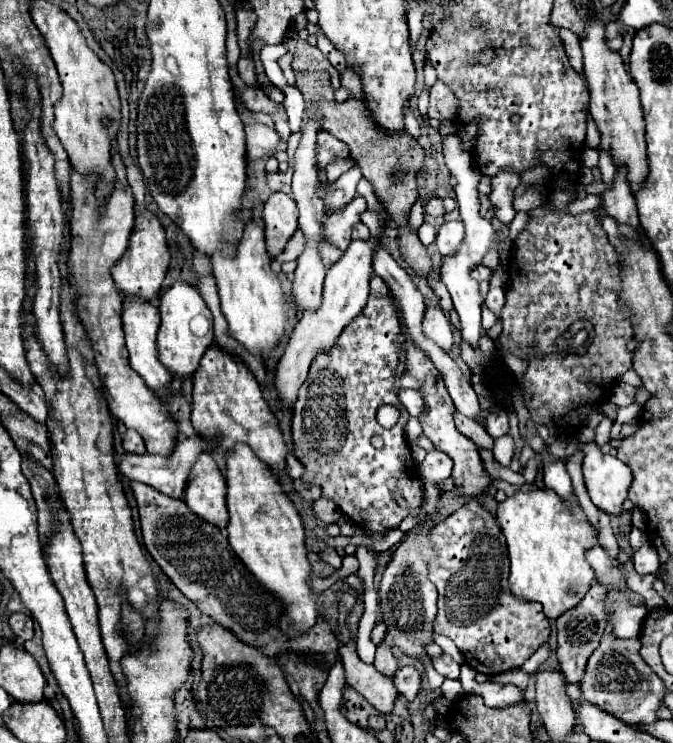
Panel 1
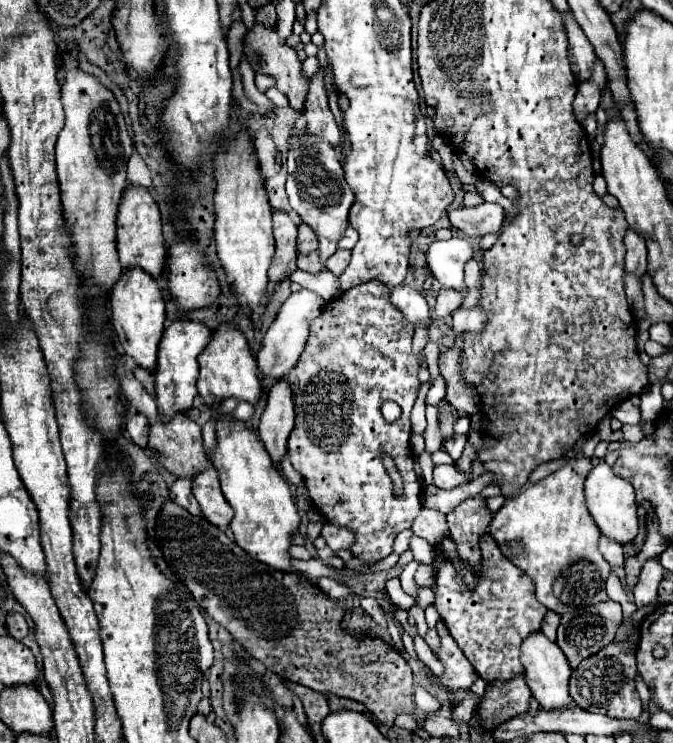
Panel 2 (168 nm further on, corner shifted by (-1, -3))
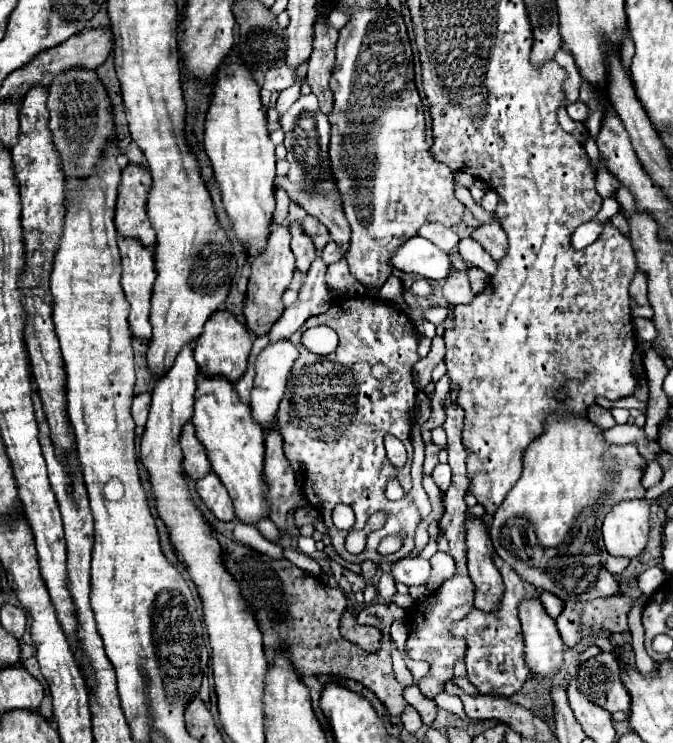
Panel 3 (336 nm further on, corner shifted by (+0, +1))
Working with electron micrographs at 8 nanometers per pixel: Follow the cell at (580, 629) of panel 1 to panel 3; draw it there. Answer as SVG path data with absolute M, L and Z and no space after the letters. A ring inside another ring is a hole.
M612 596L612 598L596 598L588 602L568 602L562 610L562 614L556 618L558 632L566 646L578 644L584 636L590 636L592 632L610 630L610 632L628 632L628 612L634 606L634 598L630 596Z

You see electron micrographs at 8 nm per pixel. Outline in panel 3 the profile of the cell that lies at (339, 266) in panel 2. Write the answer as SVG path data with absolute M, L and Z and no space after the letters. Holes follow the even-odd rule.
M338 260L328 266L326 284L330 290L336 290L338 296L366 296L366 288L356 278L352 278L344 260Z

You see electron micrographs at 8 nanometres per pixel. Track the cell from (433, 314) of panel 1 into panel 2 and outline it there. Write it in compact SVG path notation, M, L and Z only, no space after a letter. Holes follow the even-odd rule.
M441 288L437 294L437 304L433 308L433 316L437 322L445 322L449 314L453 314L463 304L463 296L451 288Z

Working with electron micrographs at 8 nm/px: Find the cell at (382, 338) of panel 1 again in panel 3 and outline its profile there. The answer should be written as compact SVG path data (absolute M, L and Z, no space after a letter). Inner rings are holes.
M370 296L336 298L328 312L312 316L294 332L292 344L296 344L298 348L298 358L292 366L286 394L280 402L278 430L284 440L286 458L300 462L306 470L304 494L308 504L320 510L322 520L330 530L332 544L346 562L360 564L364 560L370 560L374 564L380 564L396 562L408 556L414 550L414 532L422 522L414 500L408 496L408 490L412 488L410 426L414 424L416 414L416 386L412 370L414 364L420 360L418 332L414 324L406 314L398 312L392 304L384 300L376 300ZM320 324L330 326L340 338L336 352L322 358L308 354L308 350L300 344L302 332ZM386 434L402 440L408 450L408 462L402 468L394 468L386 458ZM392 478L396 478L406 490L404 498L400 498L398 502L390 502L384 494L386 484ZM340 502L348 504L356 514L352 530L362 530L368 516L374 512L382 510L388 514L384 528L368 534L366 548L358 556L352 556L344 548L348 532L336 530L336 526L332 524L332 510ZM402 530L408 530L404 546L390 556L380 556L376 550L380 540Z

